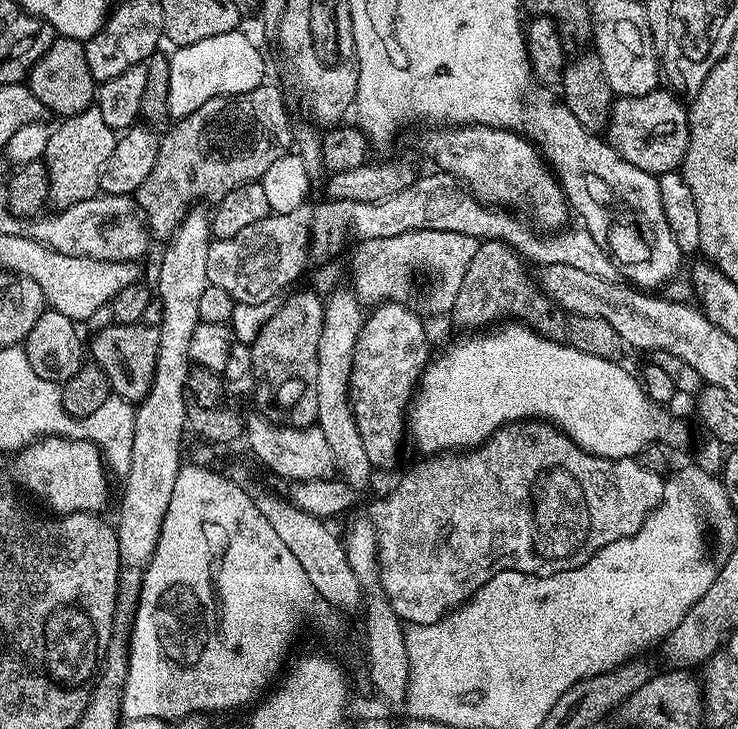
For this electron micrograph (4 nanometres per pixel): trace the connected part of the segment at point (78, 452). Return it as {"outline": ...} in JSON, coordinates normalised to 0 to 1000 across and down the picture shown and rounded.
{"outline":[[[61,598],[53,604],[45,604],[43,608],[27,616],[20,627],[19,647],[31,668],[34,664],[57,690],[70,694],[72,704],[136,705],[142,701],[140,697],[146,691],[148,649],[144,646],[136,616],[125,608],[123,602]]]}

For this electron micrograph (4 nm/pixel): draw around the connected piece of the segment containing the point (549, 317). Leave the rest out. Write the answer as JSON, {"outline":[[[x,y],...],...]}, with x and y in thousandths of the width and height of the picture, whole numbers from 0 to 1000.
{"outline":[[[657,329],[650,336],[650,342],[633,366],[631,381],[627,383],[626,392],[622,394],[621,406],[615,410],[615,420],[610,429],[610,439],[618,444],[625,444],[629,453],[656,453],[663,447],[676,446],[679,442],[709,442],[733,461],[756,466],[760,469],[770,465],[770,436],[771,429],[748,413],[732,396],[728,380],[715,374],[717,364],[710,353],[702,350],[691,337],[686,337],[673,329]]]}

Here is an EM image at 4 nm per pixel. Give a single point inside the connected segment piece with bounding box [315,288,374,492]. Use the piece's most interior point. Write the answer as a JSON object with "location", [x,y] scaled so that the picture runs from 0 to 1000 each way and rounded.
{"location":[465,433]}

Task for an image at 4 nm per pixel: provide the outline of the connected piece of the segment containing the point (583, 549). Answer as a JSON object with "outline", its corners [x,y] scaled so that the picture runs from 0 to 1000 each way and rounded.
{"outline":[[[701,579],[684,582],[649,615],[627,623],[602,623],[587,636],[575,636],[558,647],[558,669],[542,669],[527,686],[520,686],[507,704],[514,734],[515,811],[526,818],[543,852],[560,856],[587,856],[622,834],[641,818],[669,787],[702,782],[720,790],[749,790],[797,772],[813,754],[848,735],[858,735],[900,684],[901,654],[886,645],[875,645],[866,630],[822,631],[785,615],[767,594],[741,579]]]}

